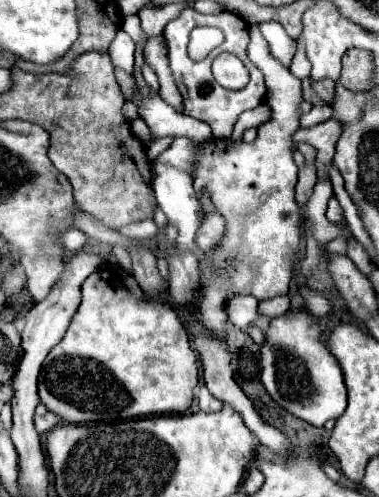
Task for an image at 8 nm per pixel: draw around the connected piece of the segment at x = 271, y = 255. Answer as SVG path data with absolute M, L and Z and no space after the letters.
M251 26L251 40L247 46L249 60L263 72L265 84L267 84L267 104L273 110L273 118L257 128L257 138L253 142L235 142L235 140L221 140L221 138L209 138L199 144L199 156L195 162L195 186L199 190L205 190L215 204L217 212L225 218L225 234L221 242L211 250L205 252L205 258L199 262L201 270L201 282L195 290L195 300L191 304L193 312L189 314L189 320L199 324L203 332L217 340L227 340L227 312L225 302L227 298L235 294L251 294L257 300L275 298L281 294L287 294L289 282L293 276L293 264L297 260L299 242L301 242L301 208L295 200L295 184L297 184L297 164L293 162L291 154L291 134L299 128L299 102L301 98L301 80L297 80L283 64L279 64L277 58L269 54L269 46L265 38L261 36L257 26Z

